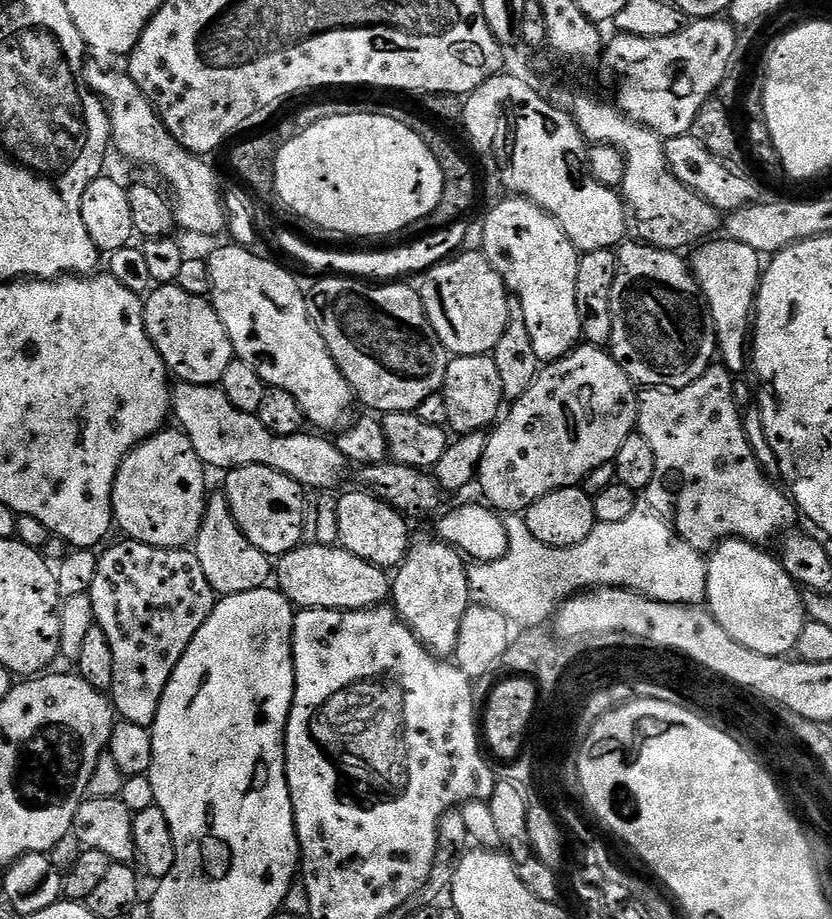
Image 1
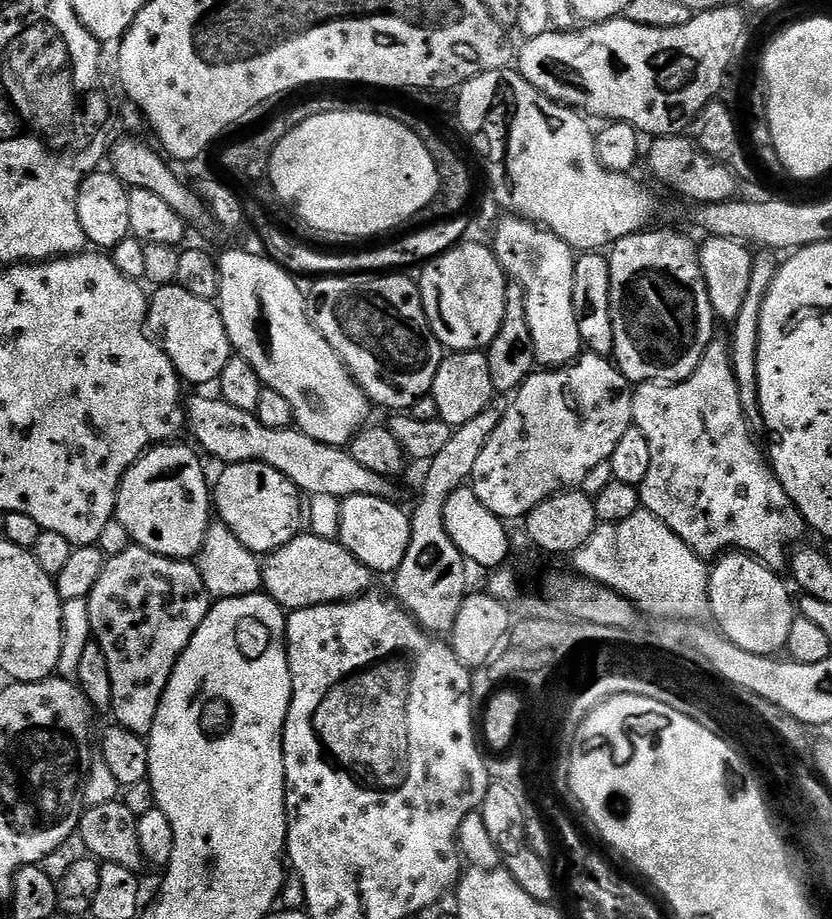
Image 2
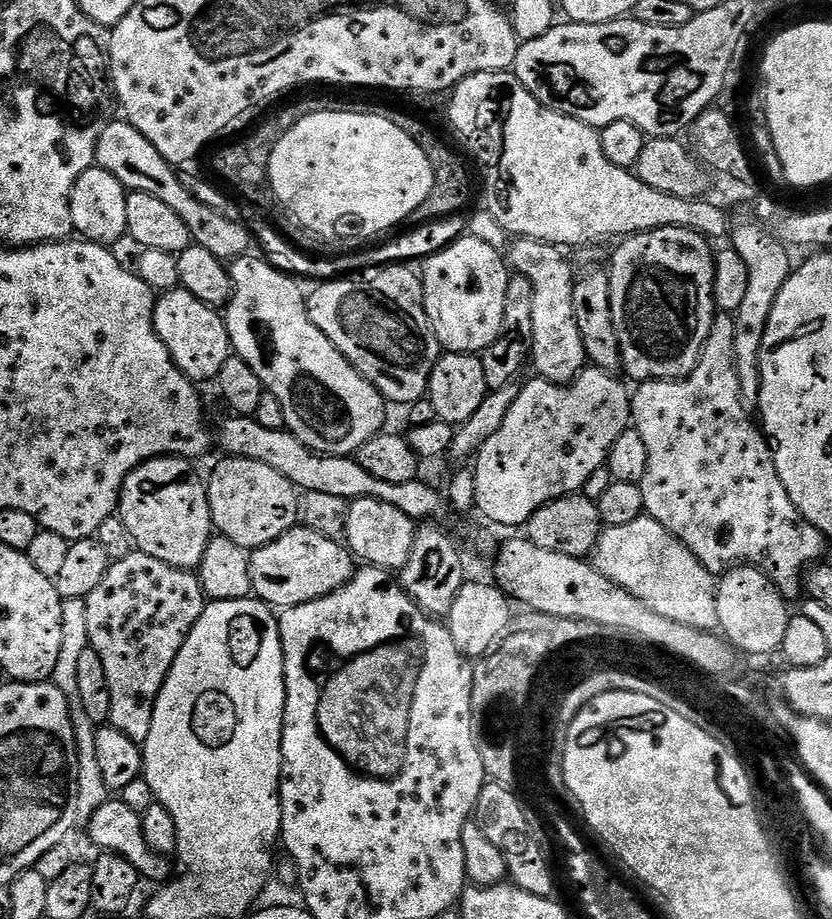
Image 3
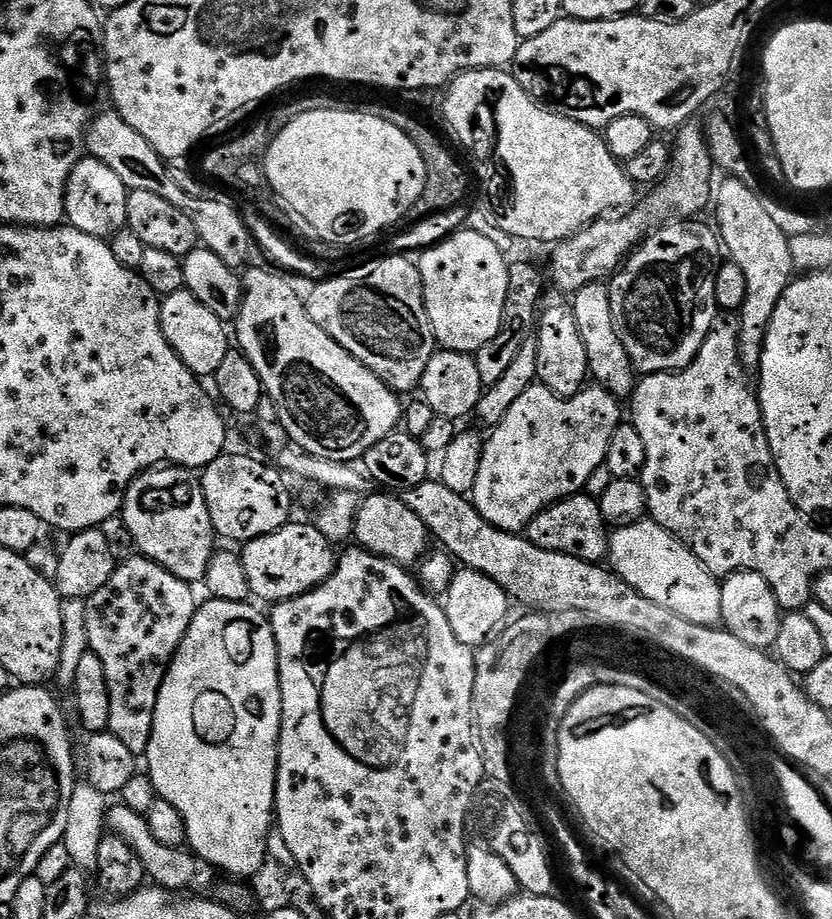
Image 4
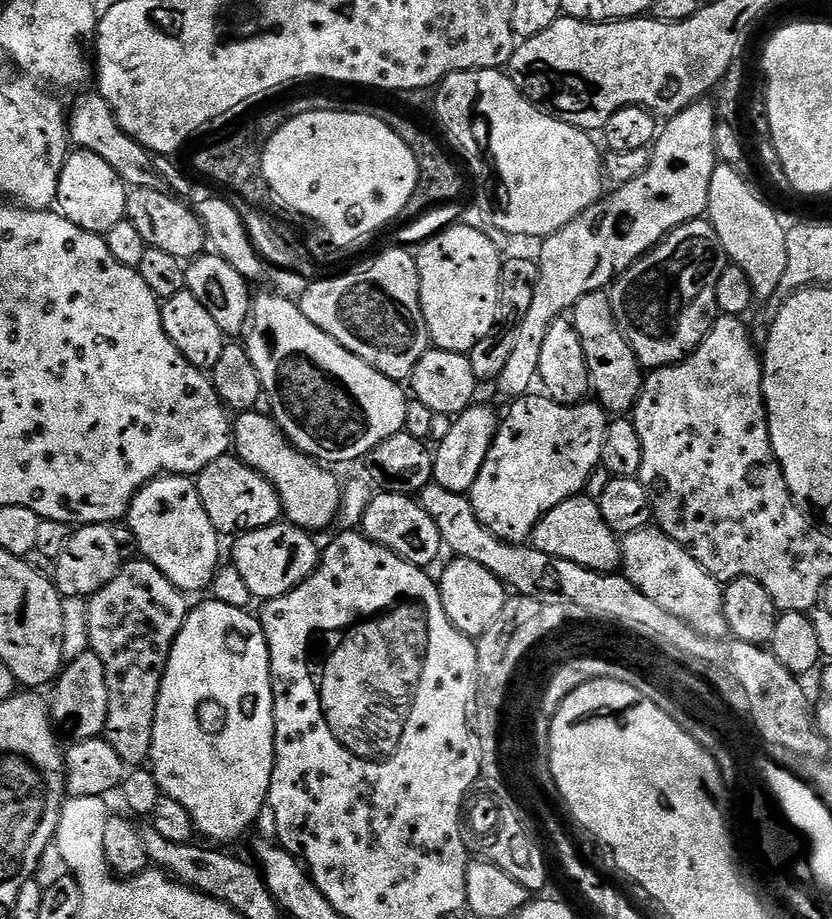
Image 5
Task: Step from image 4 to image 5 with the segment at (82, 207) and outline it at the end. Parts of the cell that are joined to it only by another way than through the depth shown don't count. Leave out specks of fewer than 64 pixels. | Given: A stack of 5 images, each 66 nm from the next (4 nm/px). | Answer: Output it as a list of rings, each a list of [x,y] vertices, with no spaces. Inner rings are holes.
[[[72,150],[69,151],[58,178],[56,204],[60,215],[74,222],[74,226],[87,232],[107,234],[127,217],[128,193],[129,189],[114,166],[110,166],[110,162],[102,162],[102,158],[93,152]]]

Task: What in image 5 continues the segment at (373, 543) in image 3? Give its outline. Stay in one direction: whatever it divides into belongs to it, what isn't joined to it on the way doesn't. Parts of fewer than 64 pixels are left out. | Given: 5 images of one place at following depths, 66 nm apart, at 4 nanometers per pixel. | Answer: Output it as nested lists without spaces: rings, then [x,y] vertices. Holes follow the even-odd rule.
[[[377,491],[365,510],[362,531],[376,544],[386,546],[394,554],[406,558],[410,563],[427,569],[442,553],[442,541],[438,534],[438,526],[434,526],[434,518],[422,510],[419,499]]]

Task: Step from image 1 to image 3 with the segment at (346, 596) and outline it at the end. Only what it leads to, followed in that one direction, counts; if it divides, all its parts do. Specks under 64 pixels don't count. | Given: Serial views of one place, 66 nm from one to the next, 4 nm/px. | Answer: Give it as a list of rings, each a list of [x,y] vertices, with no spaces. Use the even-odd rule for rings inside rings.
[[[297,526],[282,534],[282,538],[274,538],[261,548],[251,549],[248,561],[250,562],[250,582],[255,599],[264,601],[273,610],[283,610],[302,606],[306,602],[314,602],[350,582],[354,571],[354,557],[339,539],[324,537],[307,526]]]

